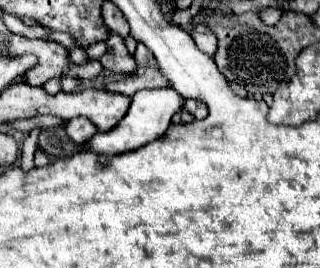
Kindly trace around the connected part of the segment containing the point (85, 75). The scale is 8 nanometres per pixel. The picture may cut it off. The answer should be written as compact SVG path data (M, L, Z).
M91 59L89 63L85 63L85 65L75 65L75 69L73 67L65 67L67 71L63 73L65 77L77 77L77 79L93 79L93 77L97 77L97 75L101 75L101 71L103 71L103 65L99 63L99 61L95 61L95 59Z

